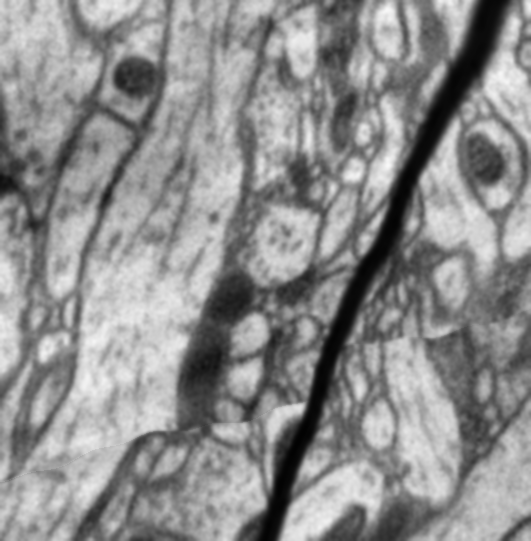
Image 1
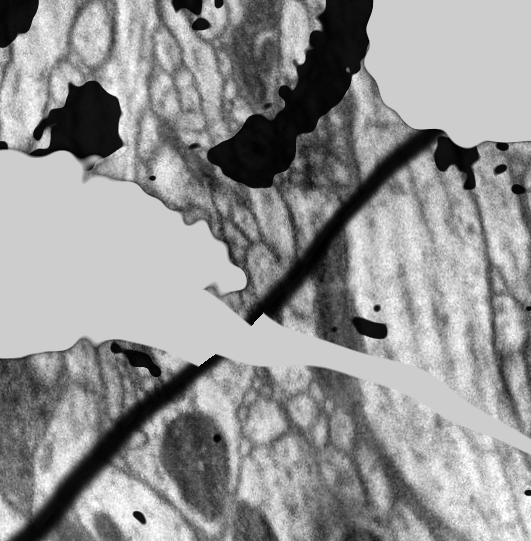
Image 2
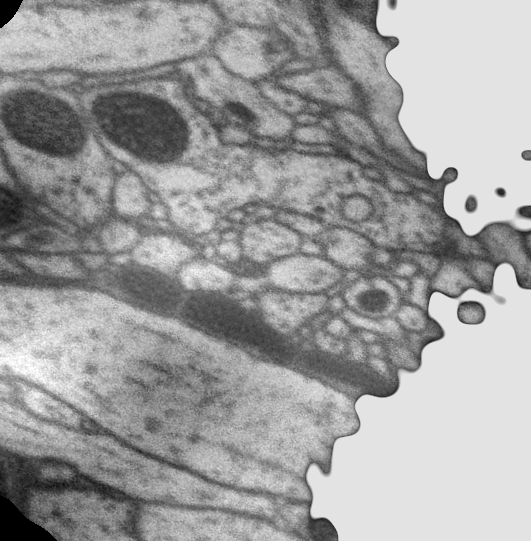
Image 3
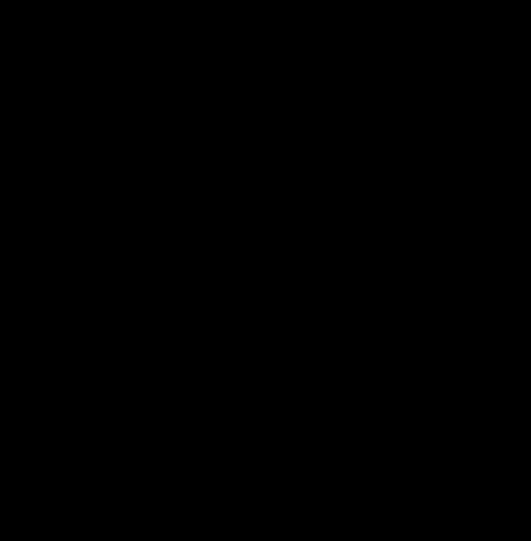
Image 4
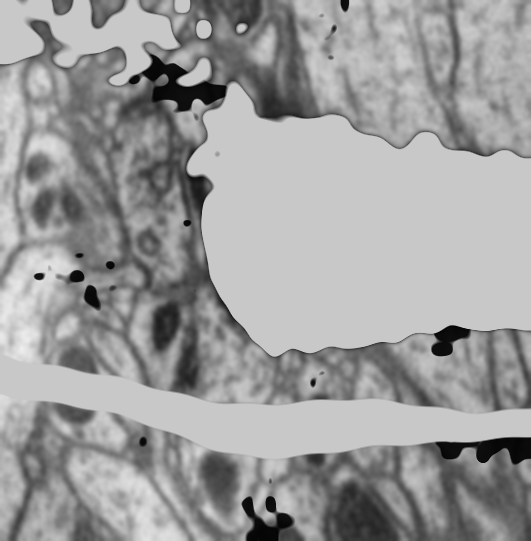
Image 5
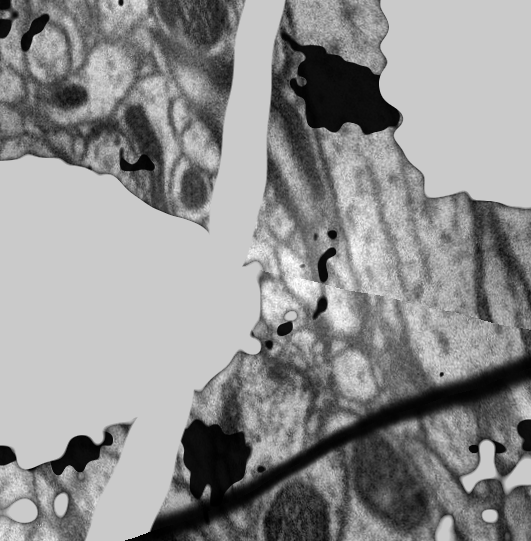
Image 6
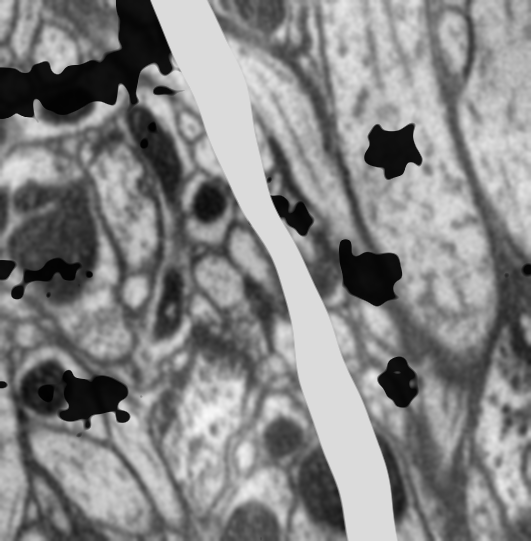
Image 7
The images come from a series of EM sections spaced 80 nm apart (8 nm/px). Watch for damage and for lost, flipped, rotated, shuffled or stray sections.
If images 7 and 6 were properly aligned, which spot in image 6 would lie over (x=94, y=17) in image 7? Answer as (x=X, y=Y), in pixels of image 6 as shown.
(x=84, y=11)

